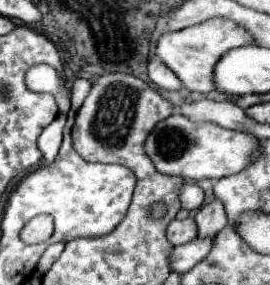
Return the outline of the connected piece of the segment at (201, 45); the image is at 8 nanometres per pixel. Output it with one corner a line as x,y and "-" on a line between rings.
216,18
216,20
208,20
208,22
192,26
192,28
162,34
158,40
158,46
156,46
156,56
182,80
182,84
188,90
210,92
210,90
214,90
212,72
214,72
214,64
218,62
218,58
224,52
238,48
238,46
246,46
250,42
252,42
252,38
246,32
242,32
240,26
232,24
230,20

